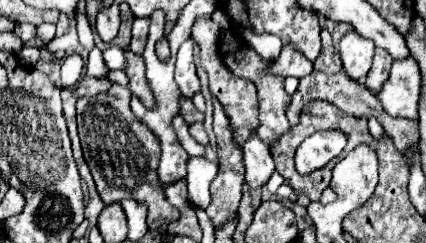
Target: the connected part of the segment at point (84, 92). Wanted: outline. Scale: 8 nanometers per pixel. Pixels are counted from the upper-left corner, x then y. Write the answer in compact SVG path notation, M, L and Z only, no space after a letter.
M84 76L82 82L76 86L76 96L96 96L96 94L109 89L110 82L104 84L99 81L100 79L97 81L97 78L92 78L92 76Z

